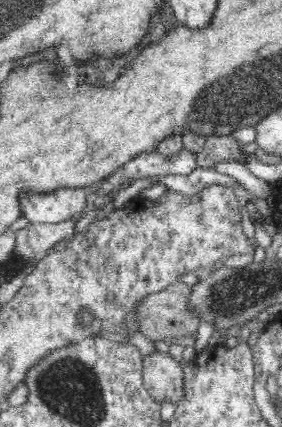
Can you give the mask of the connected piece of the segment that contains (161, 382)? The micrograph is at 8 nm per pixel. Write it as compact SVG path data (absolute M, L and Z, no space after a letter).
M149 352L141 359L141 379L147 389L160 403L165 400L178 403L182 397L184 370L169 353Z

